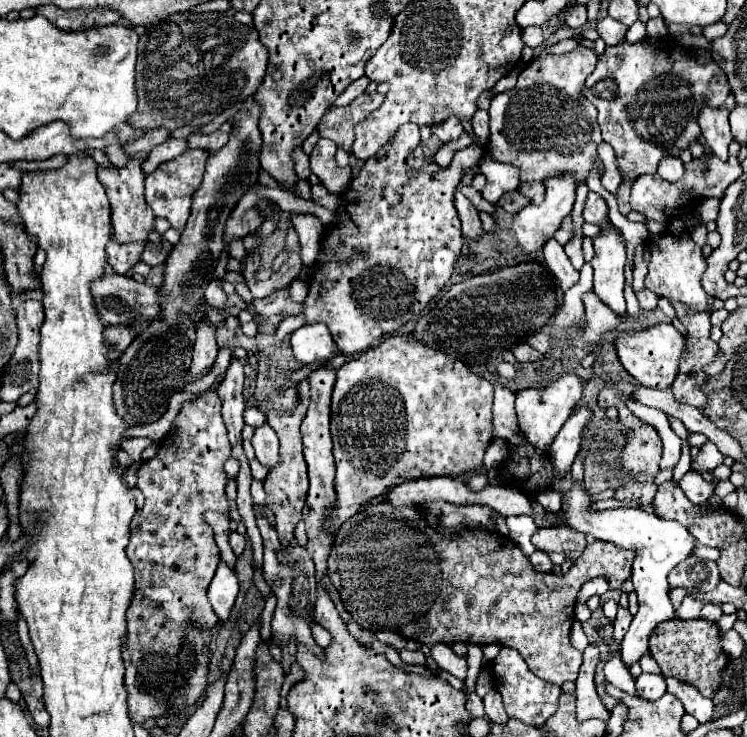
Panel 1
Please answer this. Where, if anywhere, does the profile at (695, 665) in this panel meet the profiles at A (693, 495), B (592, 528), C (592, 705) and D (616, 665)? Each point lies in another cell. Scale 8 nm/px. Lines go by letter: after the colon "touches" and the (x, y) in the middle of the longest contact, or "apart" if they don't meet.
A: apart
B: touches (653, 630)
C: apart
D: apart

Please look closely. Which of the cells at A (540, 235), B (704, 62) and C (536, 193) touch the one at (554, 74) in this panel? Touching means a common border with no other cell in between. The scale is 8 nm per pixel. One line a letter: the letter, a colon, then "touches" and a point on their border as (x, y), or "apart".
A: touches (561, 174)
B: touches (591, 101)
C: touches (531, 181)

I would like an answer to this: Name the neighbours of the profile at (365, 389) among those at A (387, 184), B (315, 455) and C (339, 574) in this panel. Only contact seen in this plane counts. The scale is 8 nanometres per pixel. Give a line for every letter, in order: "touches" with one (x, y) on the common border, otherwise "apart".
A: touches (374, 346)
B: touches (332, 456)
C: touches (345, 522)

